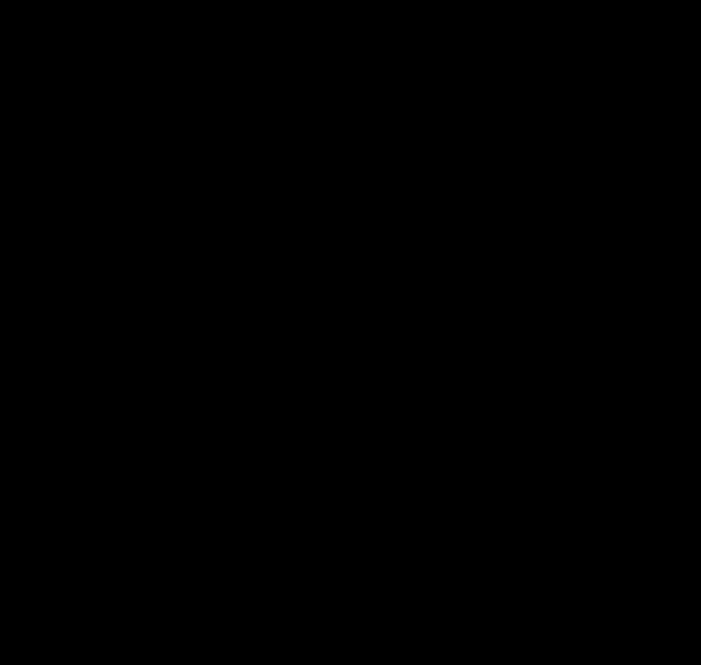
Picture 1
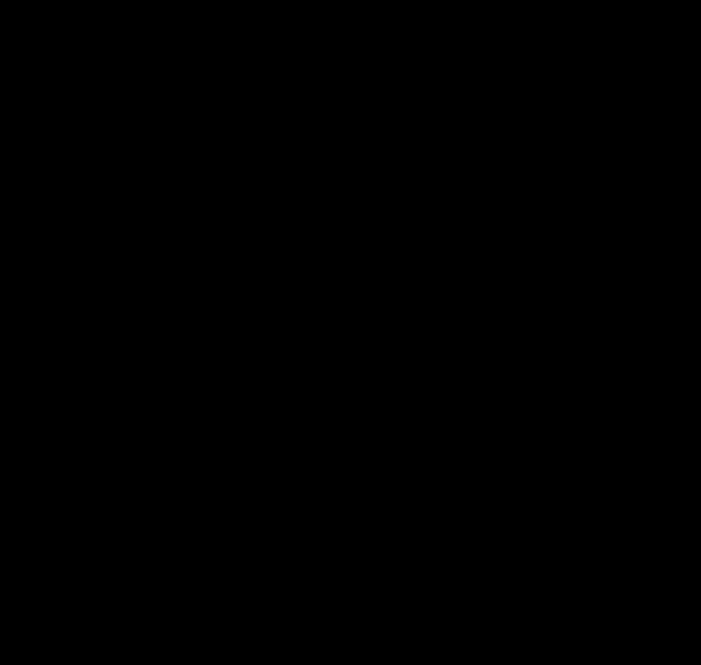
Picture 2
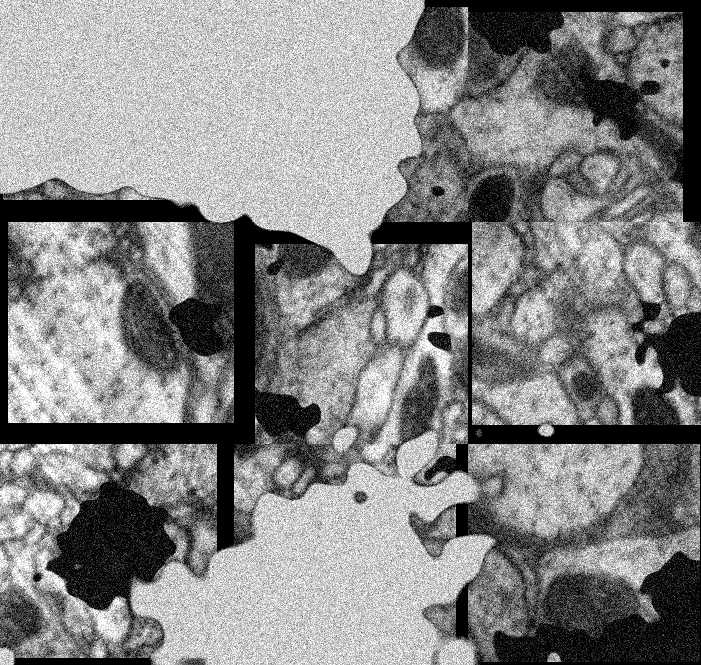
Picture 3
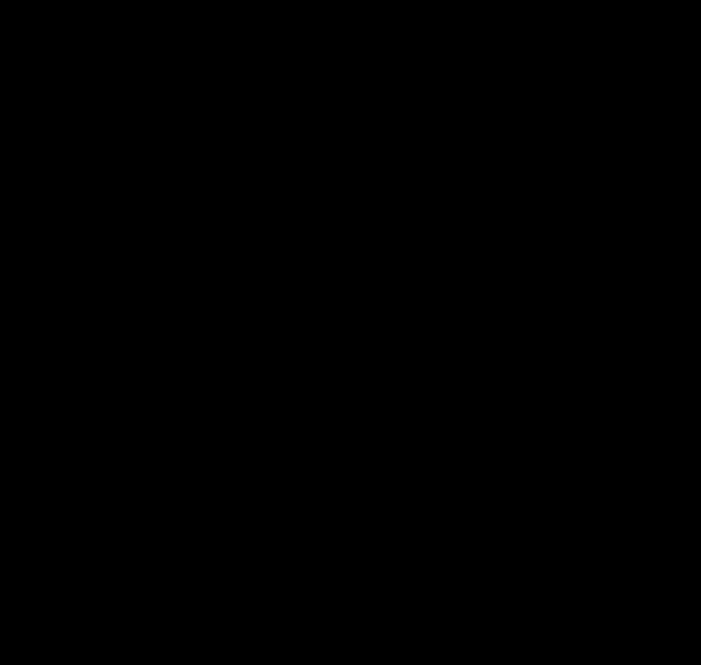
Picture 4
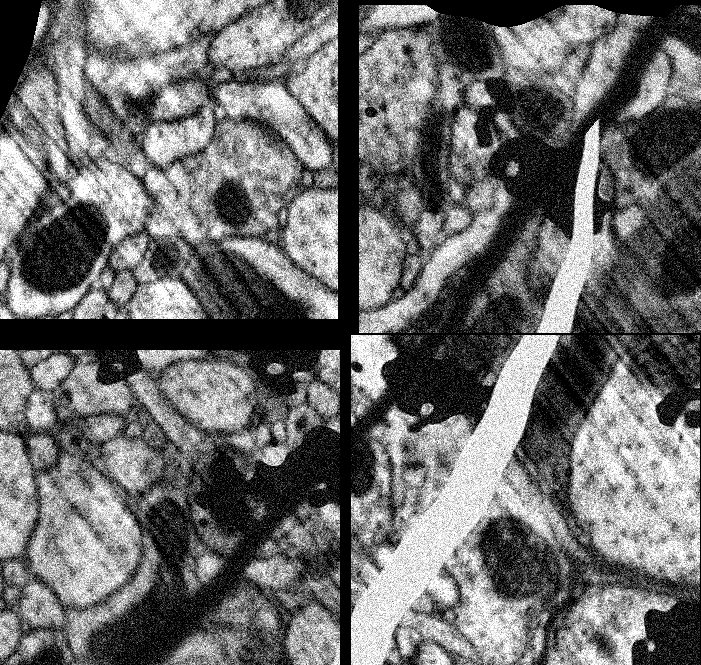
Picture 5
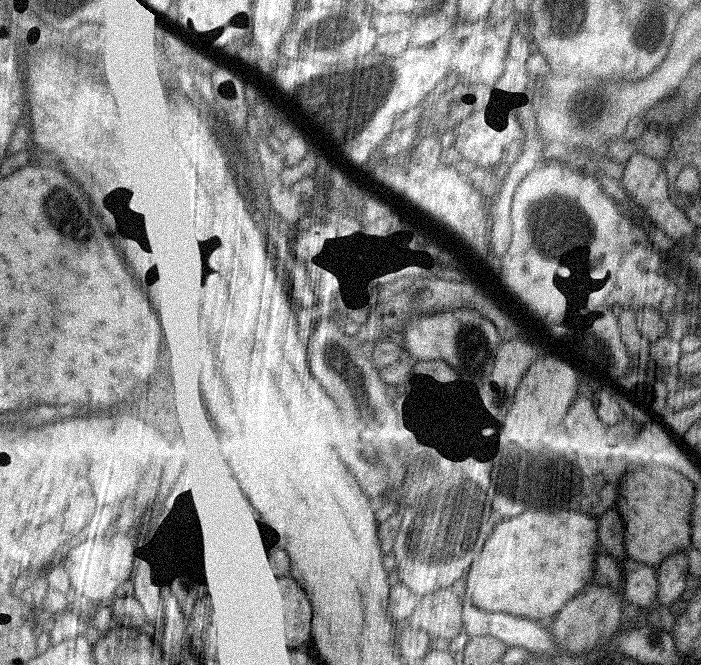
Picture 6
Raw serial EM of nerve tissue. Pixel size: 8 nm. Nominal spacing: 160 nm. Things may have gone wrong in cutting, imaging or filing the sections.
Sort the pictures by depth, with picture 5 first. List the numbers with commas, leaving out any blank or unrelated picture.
5, 3, 6

